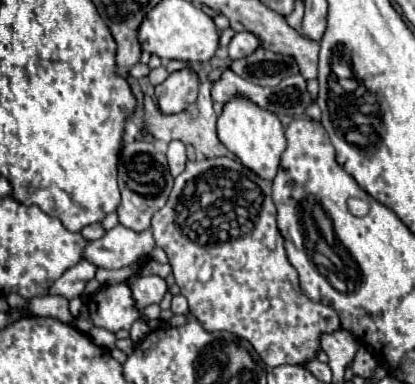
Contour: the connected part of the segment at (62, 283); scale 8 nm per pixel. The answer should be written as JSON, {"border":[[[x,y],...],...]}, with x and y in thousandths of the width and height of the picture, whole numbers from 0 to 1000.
{"border":[[[198,674],[198,680],[188,680],[188,690],[169,695],[169,701],[130,737],[130,747],[120,747],[120,758],[140,758],[140,768],[169,768],[169,779],[193,773],[198,758],[202,758],[202,747],[207,747],[207,737],[212,737],[217,727],[227,727],[231,706],[236,706],[236,695],[231,695],[227,685]]]}

